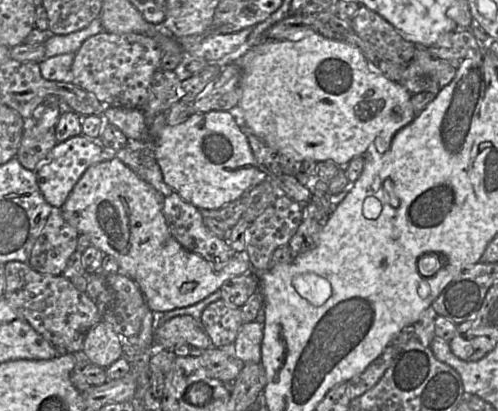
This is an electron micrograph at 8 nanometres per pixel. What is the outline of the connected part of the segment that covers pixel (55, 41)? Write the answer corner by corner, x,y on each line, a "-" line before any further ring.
100,18
94,19
87,27
66,35
51,34
45,45
45,58
56,55
76,53
83,42
91,36
104,31

